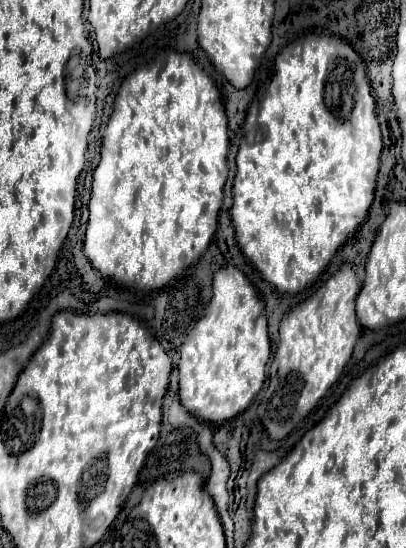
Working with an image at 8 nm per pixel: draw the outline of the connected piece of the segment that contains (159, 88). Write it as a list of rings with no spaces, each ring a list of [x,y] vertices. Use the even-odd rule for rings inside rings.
[[[163,50],[162,53],[156,55],[156,59],[152,63],[130,73],[118,91],[112,117],[104,131],[100,163],[92,175],[92,195],[88,201],[90,219],[88,219],[86,239],[84,239],[84,253],[88,255],[92,267],[98,269],[104,275],[104,279],[112,281],[117,286],[142,289],[142,291],[156,291],[156,289],[162,289],[166,283],[170,283],[176,275],[180,275],[188,265],[192,265],[206,251],[206,247],[218,227],[218,211],[222,207],[222,191],[224,191],[224,183],[228,177],[228,167],[226,167],[228,143],[230,143],[228,119],[226,119],[220,91],[218,91],[216,83],[208,77],[208,73],[194,61],[192,55],[180,53],[180,51]]]

